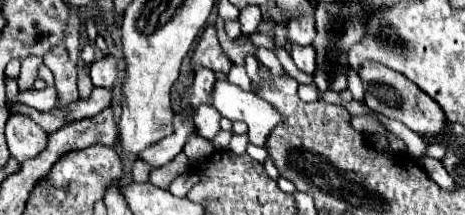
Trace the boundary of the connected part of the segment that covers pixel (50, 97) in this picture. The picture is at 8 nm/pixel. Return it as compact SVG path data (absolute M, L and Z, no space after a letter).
M47 86L42 90L31 90L18 93L19 103L34 107L38 111L48 112L56 106L57 92L54 86Z

